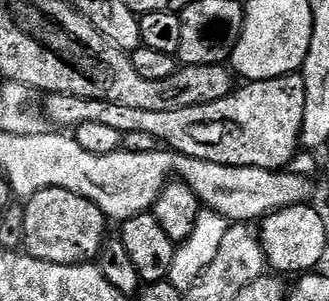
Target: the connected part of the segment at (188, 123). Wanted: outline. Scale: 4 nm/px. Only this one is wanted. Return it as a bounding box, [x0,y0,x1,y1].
[43,73,307,171]

